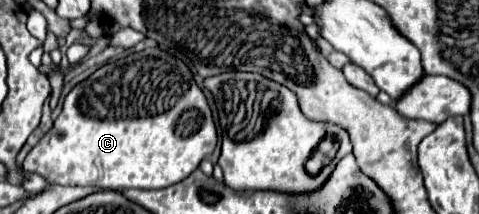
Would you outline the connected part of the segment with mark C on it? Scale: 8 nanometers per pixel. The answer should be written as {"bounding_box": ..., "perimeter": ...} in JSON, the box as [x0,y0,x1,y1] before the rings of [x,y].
{"bounding_box":[22,47,218,191],"perimeter":[[[156,47],[156,49],[144,49],[142,53],[128,55],[124,59],[114,61],[114,63],[108,63],[108,65],[96,69],[88,79],[78,83],[66,95],[64,105],[62,105],[62,113],[56,117],[52,129],[26,155],[26,159],[22,163],[22,169],[26,173],[42,175],[52,185],[72,185],[72,187],[78,185],[78,187],[98,187],[98,189],[114,189],[114,191],[122,191],[122,189],[130,189],[130,187],[132,189],[164,189],[164,187],[170,187],[170,185],[182,181],[184,177],[188,177],[200,165],[200,161],[214,151],[216,143],[218,143],[218,135],[216,135],[216,127],[214,127],[214,121],[212,121],[212,111],[210,111],[208,103],[206,103],[204,93],[194,83],[190,69],[178,57],[174,57],[174,55],[170,55],[170,53]]]}

